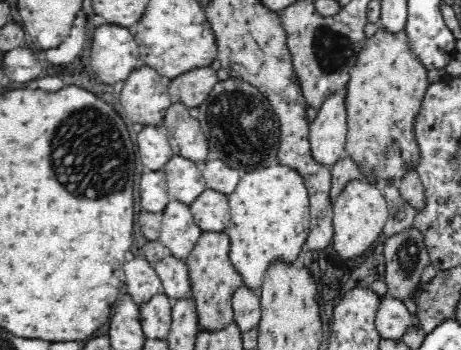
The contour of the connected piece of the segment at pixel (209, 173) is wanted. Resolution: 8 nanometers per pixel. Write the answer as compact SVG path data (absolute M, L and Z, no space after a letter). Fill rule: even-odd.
M207 160L197 165L204 176L206 189L223 195L231 195L241 180L239 172L227 166L222 160Z

